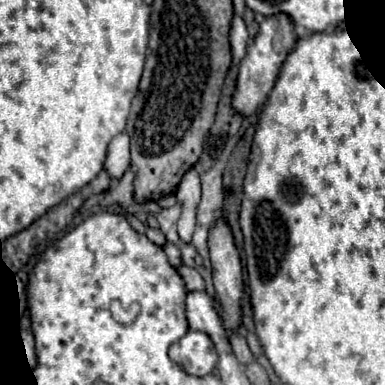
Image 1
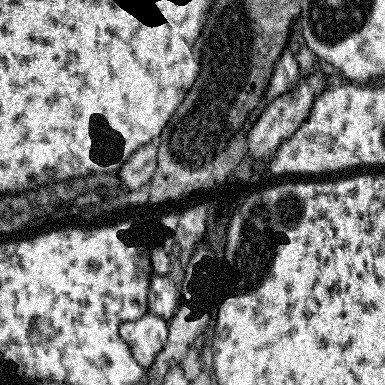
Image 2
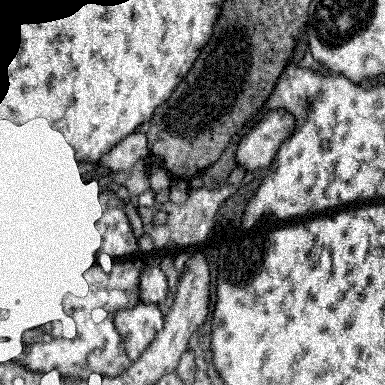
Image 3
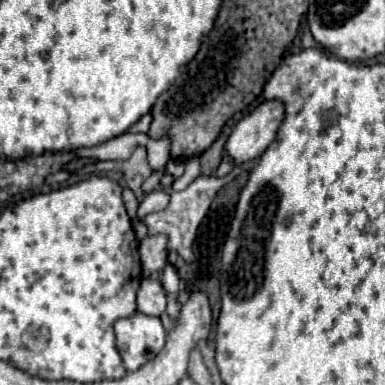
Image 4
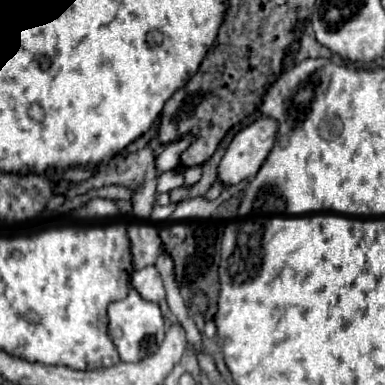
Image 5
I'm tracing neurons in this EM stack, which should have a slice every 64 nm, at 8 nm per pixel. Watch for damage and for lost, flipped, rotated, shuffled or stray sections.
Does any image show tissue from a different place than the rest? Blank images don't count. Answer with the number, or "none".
none

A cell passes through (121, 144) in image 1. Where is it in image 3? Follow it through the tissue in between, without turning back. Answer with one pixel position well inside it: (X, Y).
(123, 157)

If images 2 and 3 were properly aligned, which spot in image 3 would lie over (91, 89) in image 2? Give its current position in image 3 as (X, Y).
(84, 77)

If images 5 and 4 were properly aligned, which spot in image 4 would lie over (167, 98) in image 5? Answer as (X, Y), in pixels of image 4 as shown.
(166, 84)

